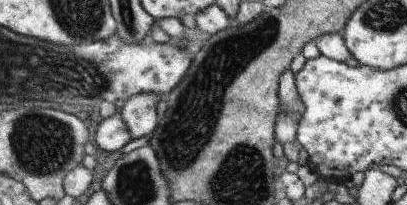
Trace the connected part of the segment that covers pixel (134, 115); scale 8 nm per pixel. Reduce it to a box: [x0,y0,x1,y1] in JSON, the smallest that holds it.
[123,92,162,140]

